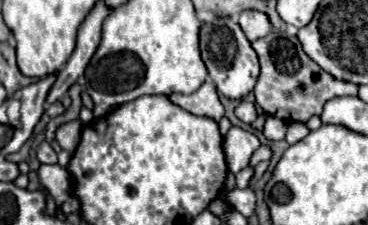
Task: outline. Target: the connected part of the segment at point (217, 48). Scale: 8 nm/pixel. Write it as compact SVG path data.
M218 18L210 24L202 24L200 50L202 50L202 60L208 68L208 74L222 96L230 100L242 100L248 92L254 90L258 72L260 72L258 56L236 22L232 22L230 18Z

